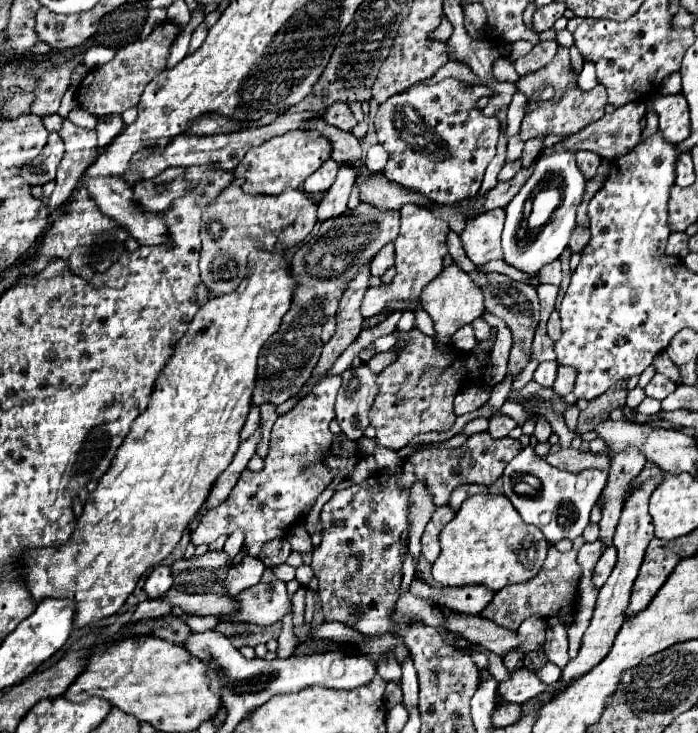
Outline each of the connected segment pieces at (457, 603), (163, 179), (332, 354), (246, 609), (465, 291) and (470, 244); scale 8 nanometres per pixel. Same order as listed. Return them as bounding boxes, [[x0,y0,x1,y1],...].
[[410,578,494,614],[132,168,188,212],[310,268,370,380],[222,570,292,624],[422,262,484,346],[460,208,504,266]]

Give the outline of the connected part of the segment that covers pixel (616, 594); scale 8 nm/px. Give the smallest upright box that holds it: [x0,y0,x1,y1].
[556,472,668,692]

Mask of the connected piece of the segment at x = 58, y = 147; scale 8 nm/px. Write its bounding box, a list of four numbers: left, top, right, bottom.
[18,132,64,184]

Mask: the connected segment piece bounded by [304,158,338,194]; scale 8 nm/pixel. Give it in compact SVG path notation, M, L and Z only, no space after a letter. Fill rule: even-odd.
M328 158L326 164L322 164L322 166L320 166L320 168L318 168L318 170L304 182L304 190L310 192L310 194L328 190L330 184L334 182L336 172L338 172L338 164L336 164L332 158Z

